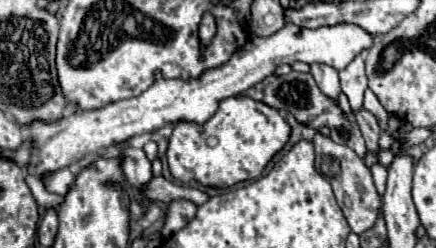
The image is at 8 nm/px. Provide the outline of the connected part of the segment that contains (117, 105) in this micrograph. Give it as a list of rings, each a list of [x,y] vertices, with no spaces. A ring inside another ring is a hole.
[[[286,24],[278,32],[274,32],[270,38],[250,36],[242,48],[238,48],[232,58],[216,68],[206,68],[198,78],[190,80],[164,80],[160,78],[150,86],[150,90],[142,92],[136,98],[110,102],[96,110],[84,110],[74,114],[64,114],[58,120],[46,122],[46,120],[32,120],[28,124],[28,134],[32,140],[32,162],[30,172],[34,176],[40,176],[48,170],[60,170],[70,166],[74,160],[86,158],[88,154],[96,154],[100,148],[120,144],[132,136],[138,134],[150,134],[156,128],[168,124],[168,122],[198,122],[204,124],[212,118],[212,114],[218,110],[220,100],[238,96],[246,92],[248,88],[256,86],[258,82],[264,82],[270,78],[280,64],[294,64],[294,62],[322,62],[336,70],[346,68],[362,50],[370,48],[374,42],[374,36],[362,30],[356,24],[334,24],[334,26],[320,26],[320,28],[300,28],[294,24]]]

